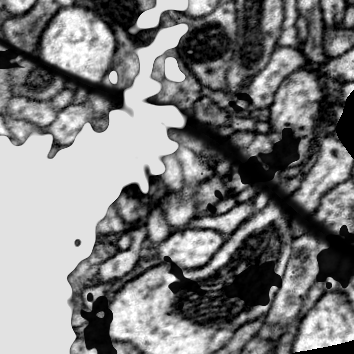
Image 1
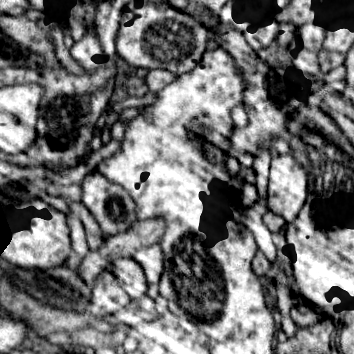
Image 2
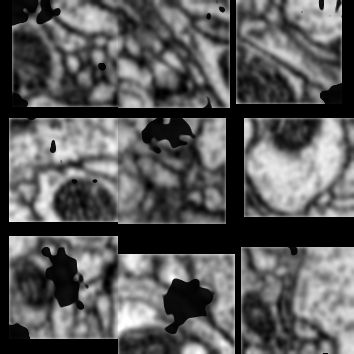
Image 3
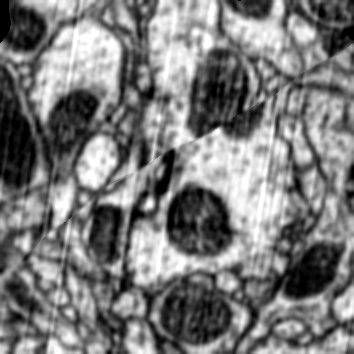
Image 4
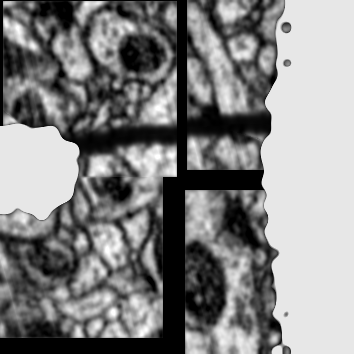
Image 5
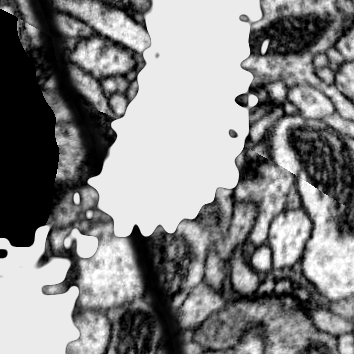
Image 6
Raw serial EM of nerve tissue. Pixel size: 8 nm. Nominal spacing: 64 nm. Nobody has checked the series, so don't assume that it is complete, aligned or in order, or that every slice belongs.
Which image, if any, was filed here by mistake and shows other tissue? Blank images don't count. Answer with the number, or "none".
none

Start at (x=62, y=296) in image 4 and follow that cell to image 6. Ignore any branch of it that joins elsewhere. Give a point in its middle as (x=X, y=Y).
(x=314, y=105)

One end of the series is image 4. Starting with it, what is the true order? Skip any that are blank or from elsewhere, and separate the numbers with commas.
4, 2, 5, 1, 3, 6

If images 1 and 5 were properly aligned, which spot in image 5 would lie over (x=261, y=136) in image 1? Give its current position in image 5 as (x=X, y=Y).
(x=128, y=84)

